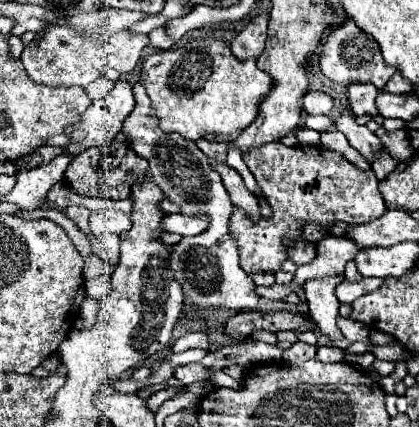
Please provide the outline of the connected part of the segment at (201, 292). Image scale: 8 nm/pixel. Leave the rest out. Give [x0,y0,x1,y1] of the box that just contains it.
[123,82,261,312]

